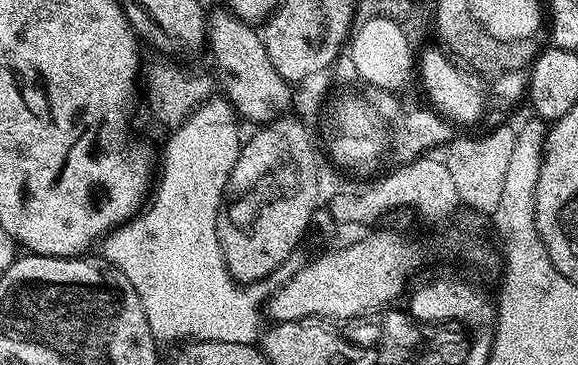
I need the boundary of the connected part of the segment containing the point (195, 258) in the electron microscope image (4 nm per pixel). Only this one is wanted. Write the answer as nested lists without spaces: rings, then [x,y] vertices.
[[[210,97],[206,103],[200,103],[165,143],[165,164],[159,167],[160,174],[162,171],[165,176],[158,187],[156,184],[151,202],[133,218],[113,228],[100,244],[103,258],[118,267],[123,277],[131,281],[135,293],[139,293],[143,313],[147,313],[147,325],[151,325],[153,338],[162,344],[177,345],[198,339],[256,344],[263,331],[261,315],[263,319],[263,308],[268,304],[269,296],[287,285],[287,281],[291,281],[291,277],[295,277],[307,262],[304,250],[292,251],[283,265],[258,283],[238,283],[227,269],[217,236],[217,216],[223,206],[229,174],[235,169],[235,161],[239,161],[241,152],[243,134],[237,123],[239,116],[228,99]]]

